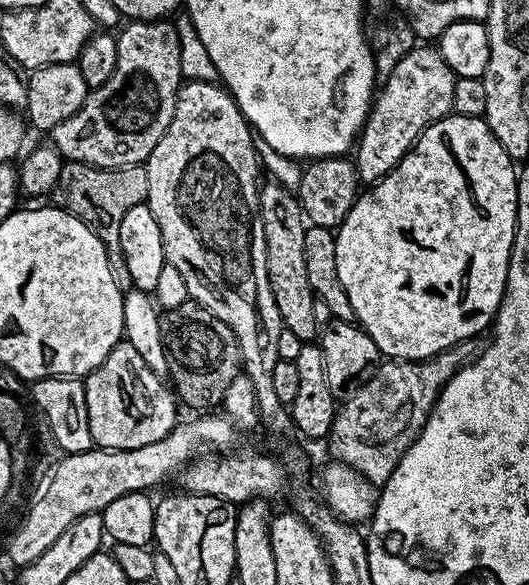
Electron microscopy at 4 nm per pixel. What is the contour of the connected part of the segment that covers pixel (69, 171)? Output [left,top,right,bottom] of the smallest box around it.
[55,160,148,290]

